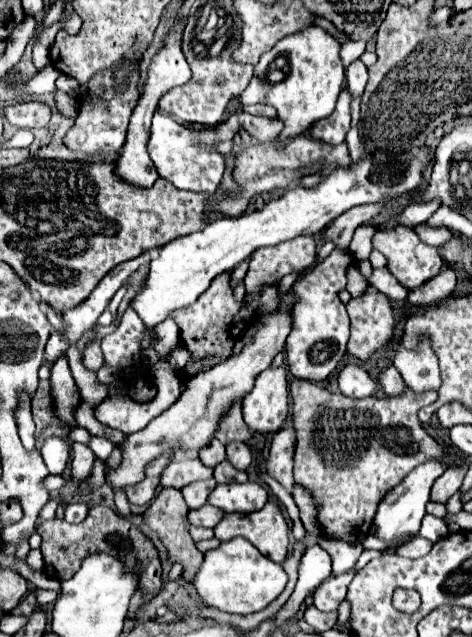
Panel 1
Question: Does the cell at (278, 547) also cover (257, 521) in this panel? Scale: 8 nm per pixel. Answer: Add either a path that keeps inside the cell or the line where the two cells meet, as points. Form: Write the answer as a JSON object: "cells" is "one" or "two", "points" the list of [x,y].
{"cells":"one","points":[[272,529]]}

